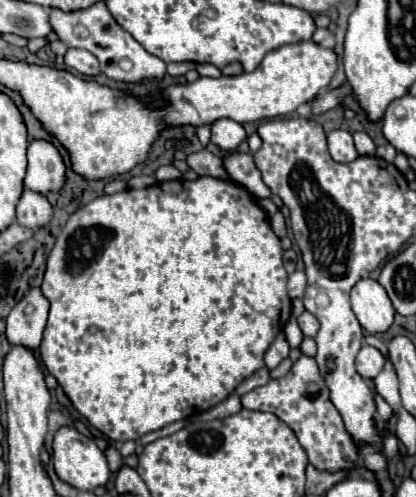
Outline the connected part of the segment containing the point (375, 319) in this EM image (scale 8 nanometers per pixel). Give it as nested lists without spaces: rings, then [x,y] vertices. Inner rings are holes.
[[[363,278],[351,290],[351,308],[359,320],[359,324],[369,334],[381,334],[389,330],[395,318],[395,310],[391,306],[389,296],[377,280]]]

